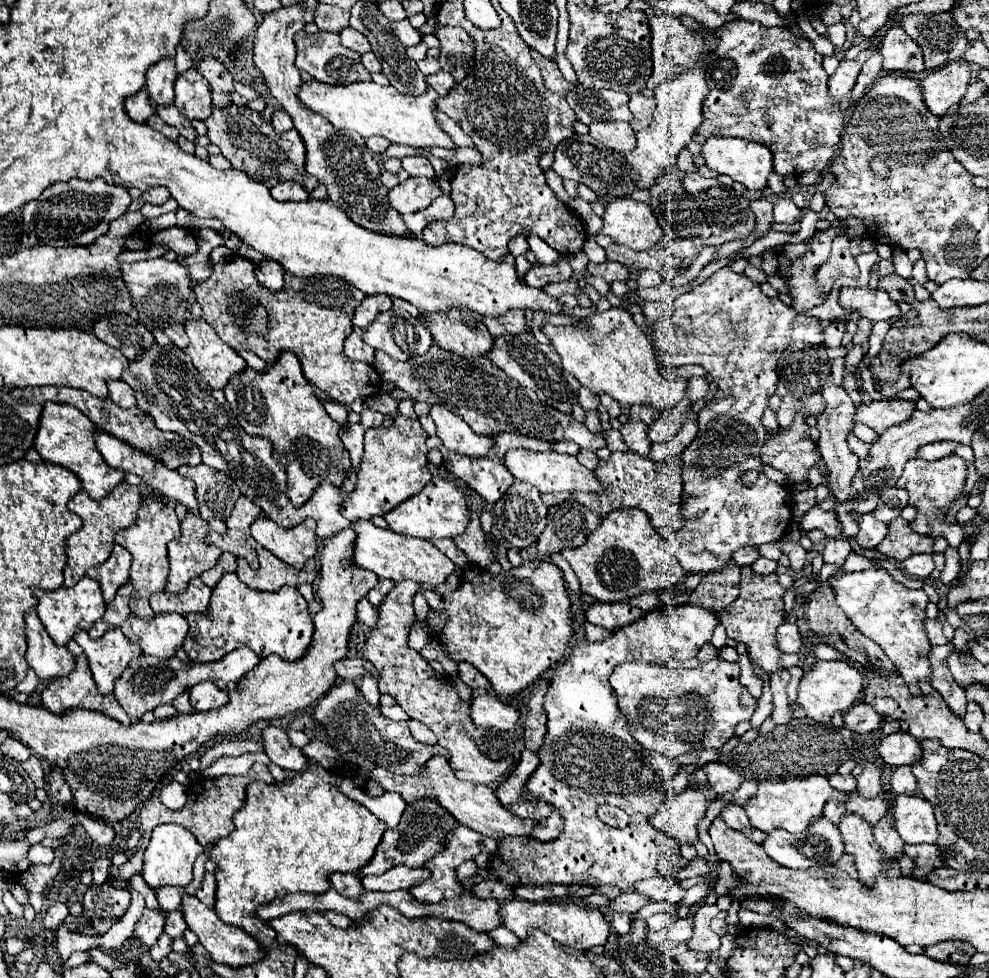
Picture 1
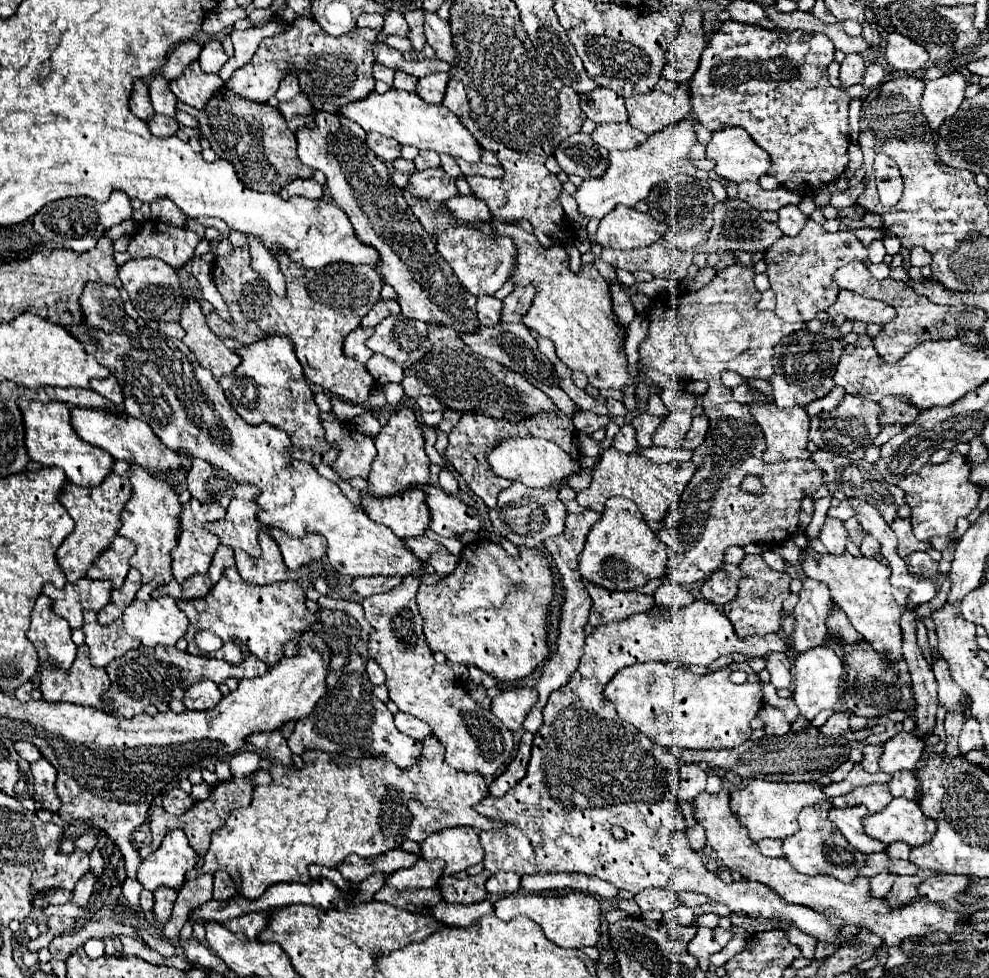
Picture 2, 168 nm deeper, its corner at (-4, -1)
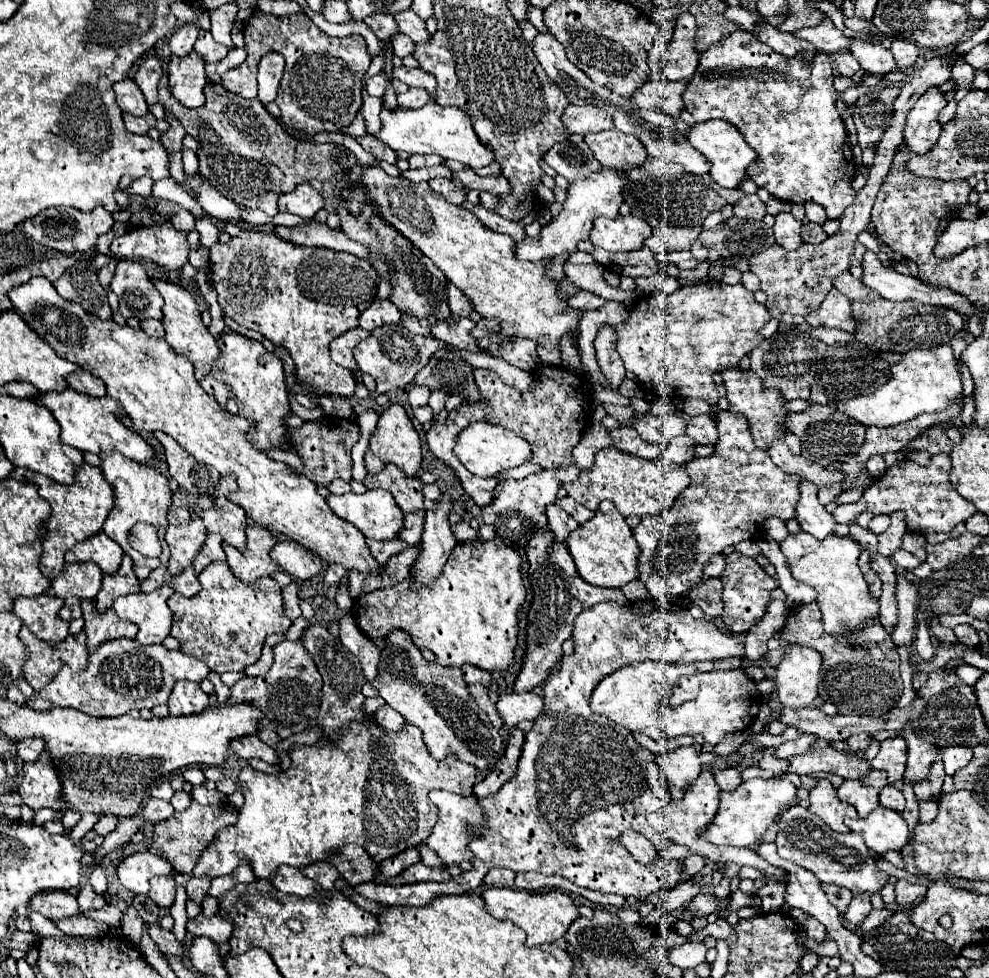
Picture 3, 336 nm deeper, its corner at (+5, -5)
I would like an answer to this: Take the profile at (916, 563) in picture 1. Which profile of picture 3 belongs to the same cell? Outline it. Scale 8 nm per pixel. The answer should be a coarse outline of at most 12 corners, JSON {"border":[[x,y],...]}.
{"border":[[905,549],[895,551],[891,559],[899,569],[921,565],[915,555]]}

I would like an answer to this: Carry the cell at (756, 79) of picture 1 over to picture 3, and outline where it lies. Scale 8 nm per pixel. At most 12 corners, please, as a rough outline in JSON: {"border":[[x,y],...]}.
{"border":[[733,31],[683,93],[749,179],[839,219],[855,163],[827,53]]}

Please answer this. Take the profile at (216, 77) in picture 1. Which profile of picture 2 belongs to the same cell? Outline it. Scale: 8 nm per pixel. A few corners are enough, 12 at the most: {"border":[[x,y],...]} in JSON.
{"border":[[208,39],[198,63],[206,73],[218,73],[228,55],[218,39]]}

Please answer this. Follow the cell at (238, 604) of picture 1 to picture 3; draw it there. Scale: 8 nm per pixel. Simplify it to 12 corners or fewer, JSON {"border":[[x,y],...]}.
{"border":[[227,563],[173,593],[171,635],[215,673],[245,671],[285,633],[281,587]]}

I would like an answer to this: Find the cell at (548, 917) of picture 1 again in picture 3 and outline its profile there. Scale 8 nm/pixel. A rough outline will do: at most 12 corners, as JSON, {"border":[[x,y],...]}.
{"border":[[485,889],[485,909],[537,947],[565,937],[579,909],[563,891]]}

